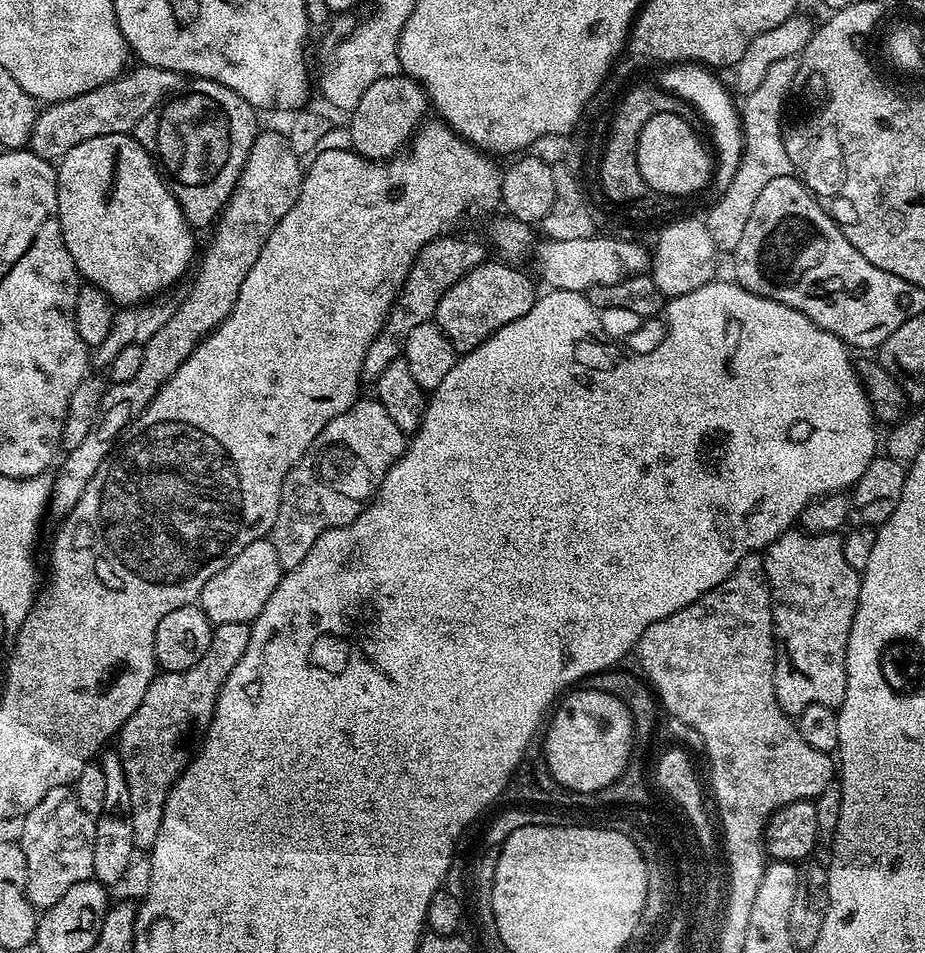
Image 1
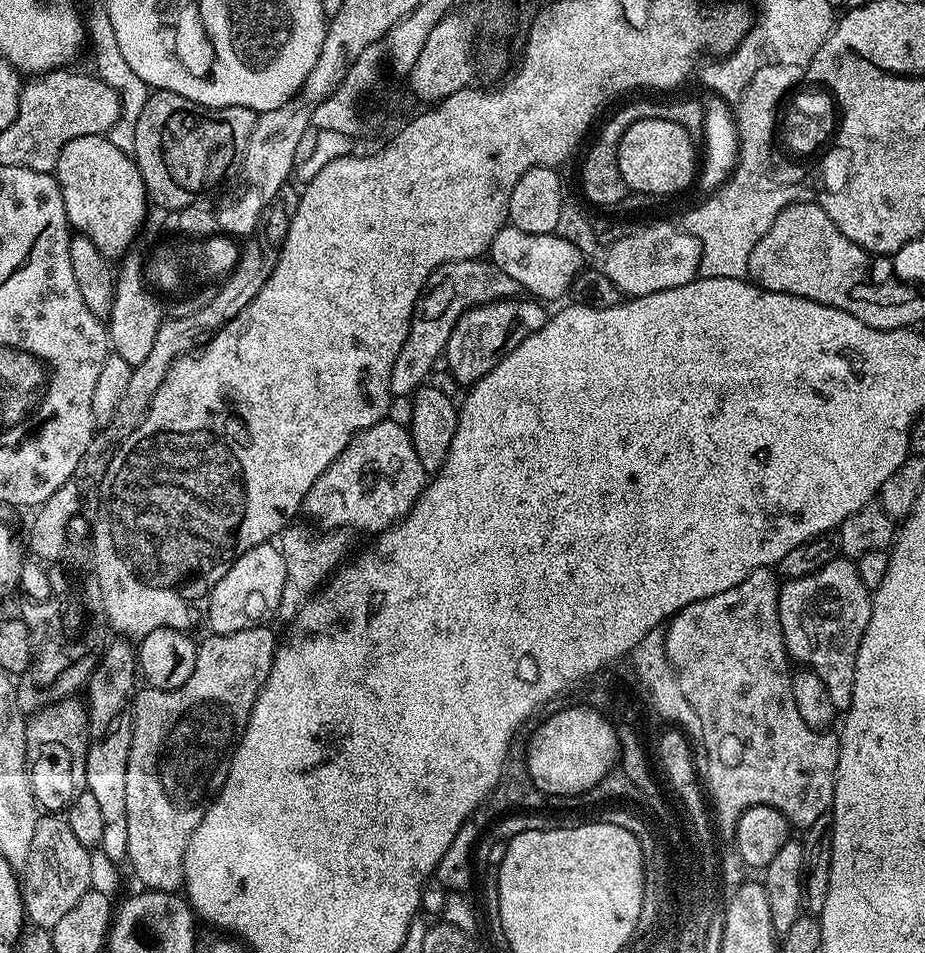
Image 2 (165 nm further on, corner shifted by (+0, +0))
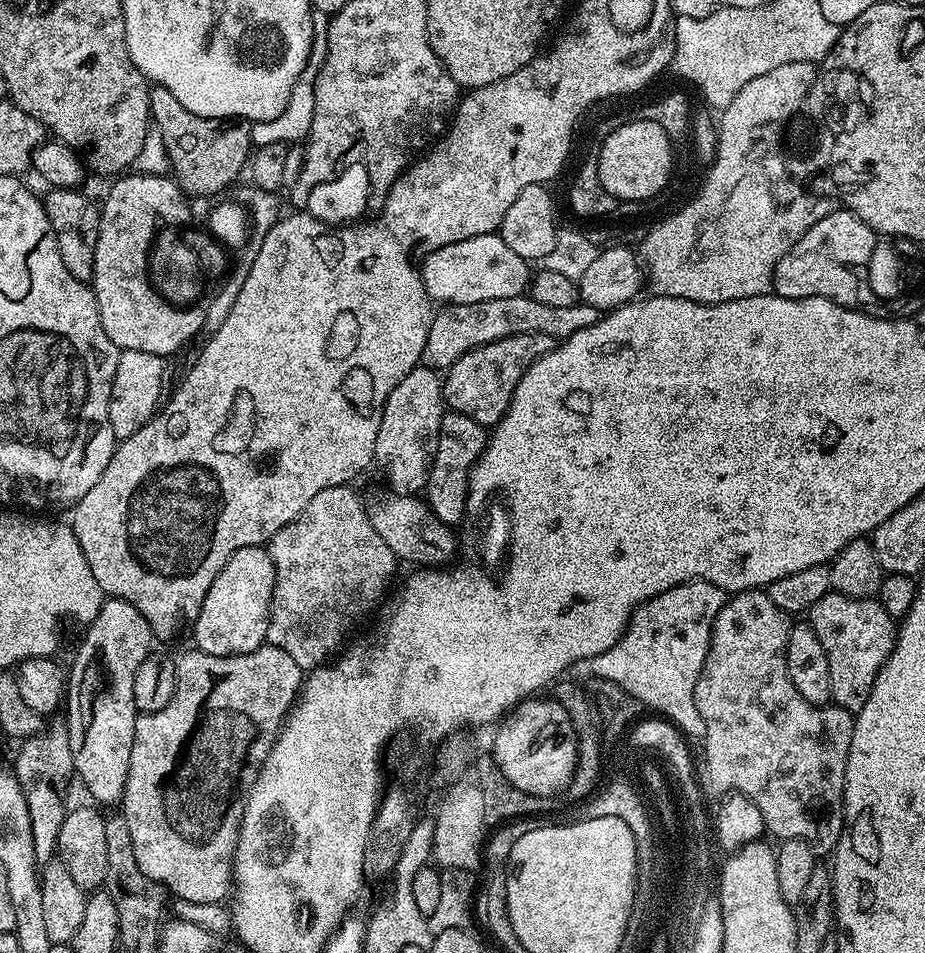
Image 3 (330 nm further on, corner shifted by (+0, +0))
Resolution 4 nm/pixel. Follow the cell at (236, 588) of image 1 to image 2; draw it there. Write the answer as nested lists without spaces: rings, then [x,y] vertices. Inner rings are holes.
[[[275,543],[259,544],[246,550],[222,574],[222,578],[206,597],[206,624],[218,636],[257,627],[267,612],[280,605],[282,586],[286,582],[286,562]]]

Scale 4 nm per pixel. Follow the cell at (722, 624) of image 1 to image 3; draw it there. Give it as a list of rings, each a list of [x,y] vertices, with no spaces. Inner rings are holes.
[[[749,588],[746,592],[738,592],[729,595],[725,599],[722,610],[712,623],[712,641],[706,654],[706,662],[700,671],[700,677],[694,690],[694,702],[698,710],[706,710],[706,716],[714,728],[722,728],[722,734],[726,738],[726,786],[734,786],[734,794],[745,796],[758,806],[762,813],[762,820],[770,837],[776,836],[781,840],[806,840],[813,848],[821,853],[831,853],[835,849],[840,835],[844,829],[844,787],[846,786],[846,762],[850,754],[850,738],[854,734],[854,716],[844,708],[835,706],[821,706],[806,702],[798,690],[794,690],[794,682],[790,682],[790,674],[786,670],[786,642],[788,641],[788,629],[790,627],[789,613],[778,610],[774,602],[770,602],[767,591],[759,588]]]

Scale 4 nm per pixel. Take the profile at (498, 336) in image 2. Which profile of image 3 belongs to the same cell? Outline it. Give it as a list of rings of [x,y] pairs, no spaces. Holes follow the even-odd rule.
[[[523,332],[483,344],[462,354],[462,358],[458,358],[446,369],[446,375],[443,377],[445,405],[453,412],[466,414],[466,418],[474,418],[474,422],[479,424],[496,425],[506,414],[514,390],[526,370],[538,358],[552,352],[557,343],[550,334]]]

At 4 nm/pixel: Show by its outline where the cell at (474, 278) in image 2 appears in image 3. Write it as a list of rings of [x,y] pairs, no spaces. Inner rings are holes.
[[[530,295],[515,296],[514,298],[490,298],[490,302],[474,302],[473,304],[445,304],[432,317],[430,334],[426,338],[426,346],[422,357],[423,363],[435,370],[446,370],[462,354],[474,350],[483,344],[489,344],[495,340],[501,340],[514,334],[523,332],[537,332],[538,334],[550,334],[556,341],[565,340],[570,334],[578,330],[584,330],[586,326],[594,326],[594,322],[602,315],[601,309],[586,303],[574,306],[546,306],[546,302],[534,302]]]

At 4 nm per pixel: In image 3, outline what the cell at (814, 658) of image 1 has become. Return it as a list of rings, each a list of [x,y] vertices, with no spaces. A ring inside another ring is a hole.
[[[835,590],[827,592],[806,613],[807,623],[812,625],[822,650],[826,650],[826,662],[830,662],[831,703],[847,712],[858,713],[866,706],[870,690],[884,668],[884,663],[896,649],[897,621],[880,604],[879,599],[854,598]]]

